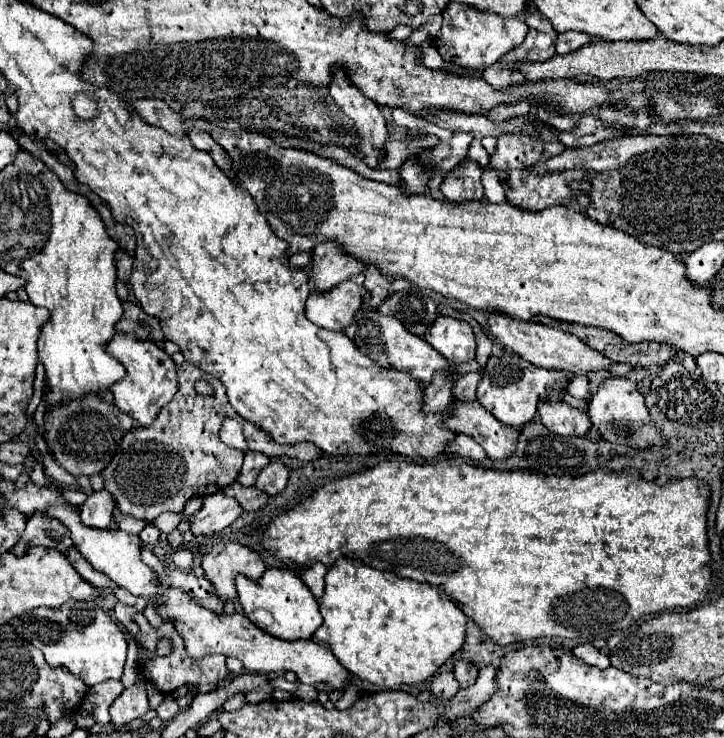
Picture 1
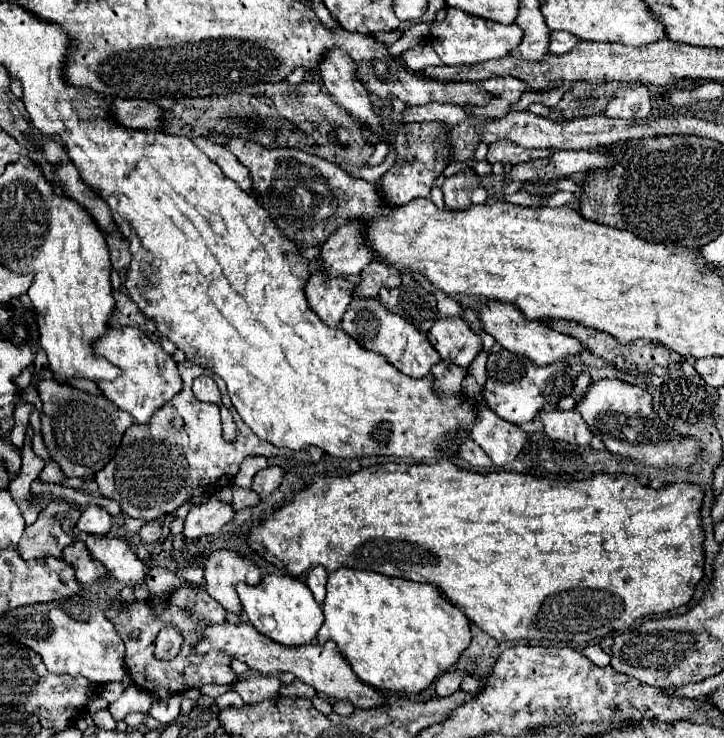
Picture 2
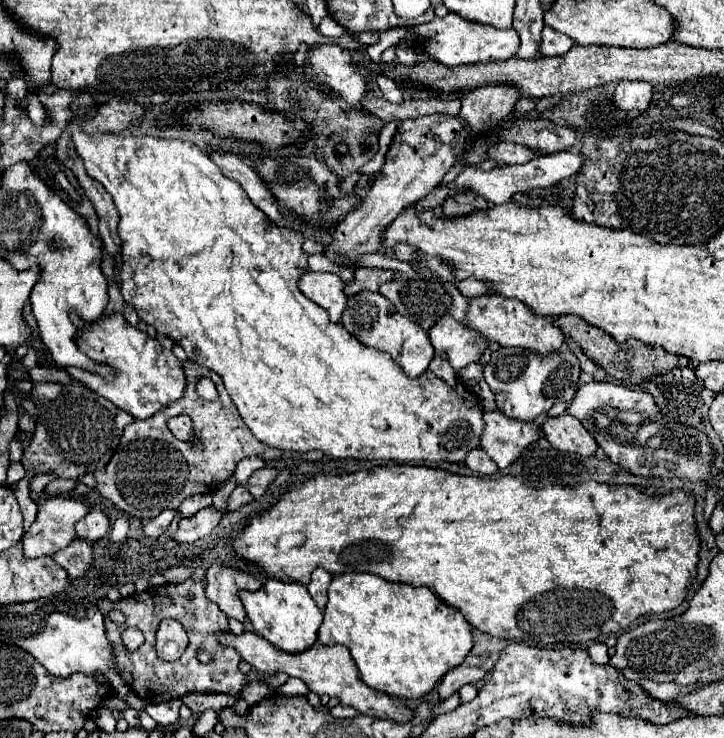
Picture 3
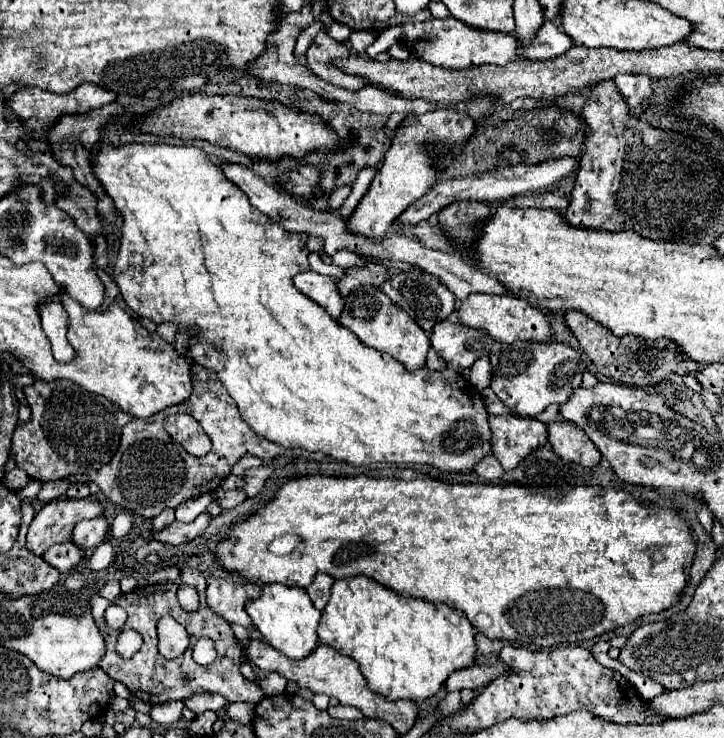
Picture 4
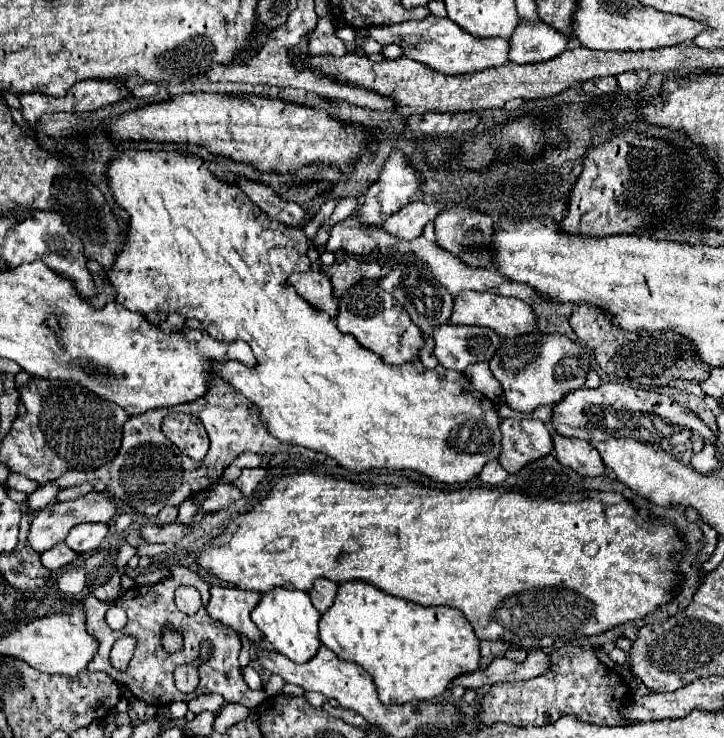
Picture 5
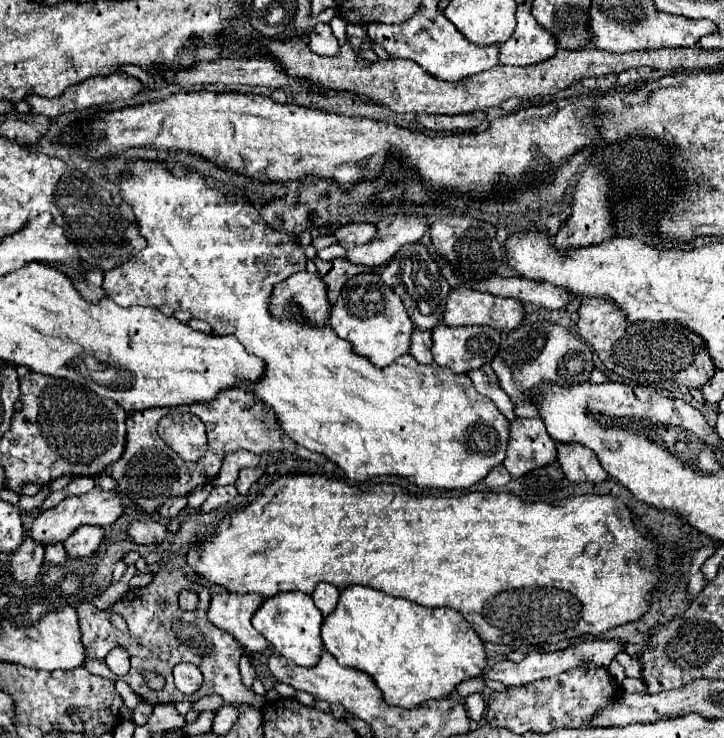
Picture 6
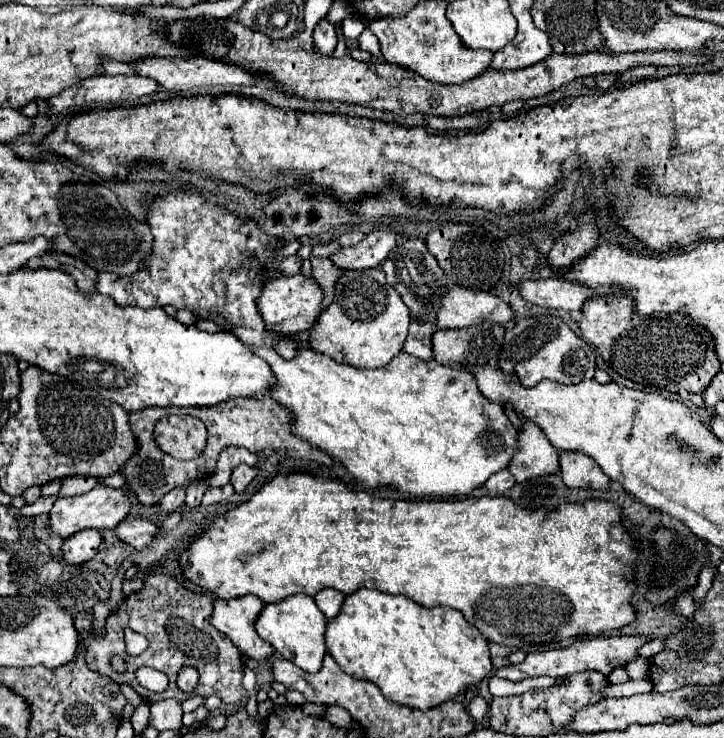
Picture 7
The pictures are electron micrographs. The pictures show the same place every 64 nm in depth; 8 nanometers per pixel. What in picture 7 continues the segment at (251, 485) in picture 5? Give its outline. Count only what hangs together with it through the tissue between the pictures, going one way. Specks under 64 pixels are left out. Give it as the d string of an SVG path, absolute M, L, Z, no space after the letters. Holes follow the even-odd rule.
M238 464L234 470L232 470L232 478L230 478L230 484L234 486L236 492L242 492L250 482L252 478L258 474L258 468L256 466L246 466L246 464Z

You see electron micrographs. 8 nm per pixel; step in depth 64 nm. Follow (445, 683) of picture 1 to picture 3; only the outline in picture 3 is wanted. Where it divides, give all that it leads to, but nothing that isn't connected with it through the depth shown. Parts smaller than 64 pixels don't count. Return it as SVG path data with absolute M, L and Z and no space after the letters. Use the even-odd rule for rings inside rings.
M458 666L452 668L440 682L440 698L448 698L450 694L458 692L464 684L476 684L486 678L486 670L474 666Z

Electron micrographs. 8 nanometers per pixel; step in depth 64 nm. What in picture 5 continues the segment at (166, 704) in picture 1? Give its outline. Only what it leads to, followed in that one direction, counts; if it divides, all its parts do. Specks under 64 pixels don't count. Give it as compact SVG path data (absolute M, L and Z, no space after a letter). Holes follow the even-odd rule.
M177 701L170 703L170 705L158 707L158 712L160 712L164 718L168 718L168 720L180 720L180 718L186 716L188 706L186 706L186 702Z

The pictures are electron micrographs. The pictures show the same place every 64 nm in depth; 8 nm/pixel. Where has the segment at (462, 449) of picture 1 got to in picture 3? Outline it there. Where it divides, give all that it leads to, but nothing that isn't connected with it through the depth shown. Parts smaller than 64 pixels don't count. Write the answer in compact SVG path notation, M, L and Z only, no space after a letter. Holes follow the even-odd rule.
M480 448L472 450L472 452L468 454L468 460L466 460L464 464L466 464L470 470L474 470L474 472L478 472L478 474L482 474L482 476L492 476L492 474L498 472L496 462L494 462L484 450L480 450Z

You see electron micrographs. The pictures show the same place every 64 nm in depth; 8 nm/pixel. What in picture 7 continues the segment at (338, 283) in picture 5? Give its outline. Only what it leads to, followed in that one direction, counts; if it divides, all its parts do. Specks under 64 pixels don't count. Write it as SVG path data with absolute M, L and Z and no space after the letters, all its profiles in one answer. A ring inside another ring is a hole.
M312 258L312 274L310 278L322 288L322 308L326 308L332 302L332 288L338 280L338 276L344 274L344 270L334 268L334 264L328 258Z

